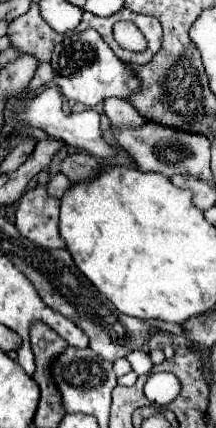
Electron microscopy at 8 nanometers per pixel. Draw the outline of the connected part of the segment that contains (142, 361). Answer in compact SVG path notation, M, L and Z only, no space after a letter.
M131 351L131 353L127 355L127 359L129 359L133 371L139 373L139 375L141 375L141 373L149 373L151 367L153 367L147 351Z

